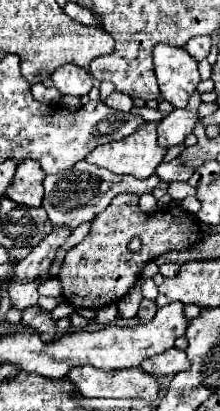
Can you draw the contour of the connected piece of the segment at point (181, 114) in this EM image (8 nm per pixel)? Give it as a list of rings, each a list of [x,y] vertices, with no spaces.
[[[194,93],[184,109],[174,109],[166,119],[158,125],[158,143],[166,149],[172,145],[184,143],[186,135],[192,133],[194,123],[198,119],[198,107],[200,107],[200,93]]]

